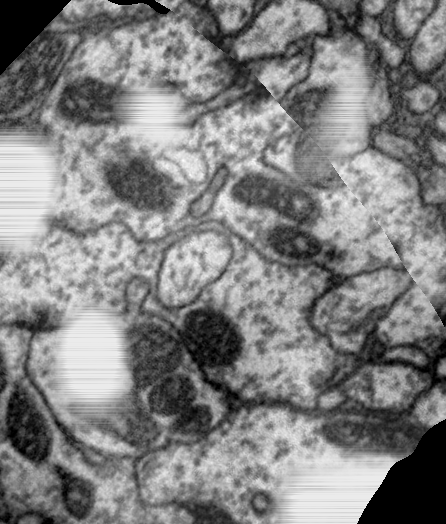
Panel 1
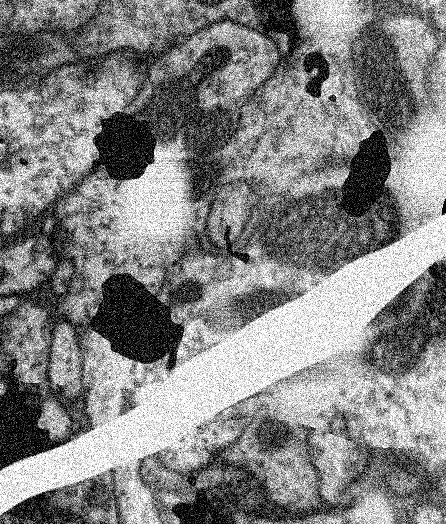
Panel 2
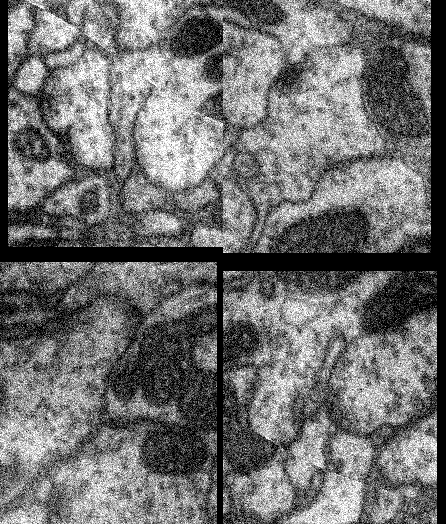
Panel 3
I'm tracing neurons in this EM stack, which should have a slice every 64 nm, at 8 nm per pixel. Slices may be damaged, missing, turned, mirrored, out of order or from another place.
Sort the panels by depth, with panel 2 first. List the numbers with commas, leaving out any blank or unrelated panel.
2, 3, 1

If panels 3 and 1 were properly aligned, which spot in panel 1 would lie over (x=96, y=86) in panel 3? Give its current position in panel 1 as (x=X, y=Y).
(x=408, y=312)

